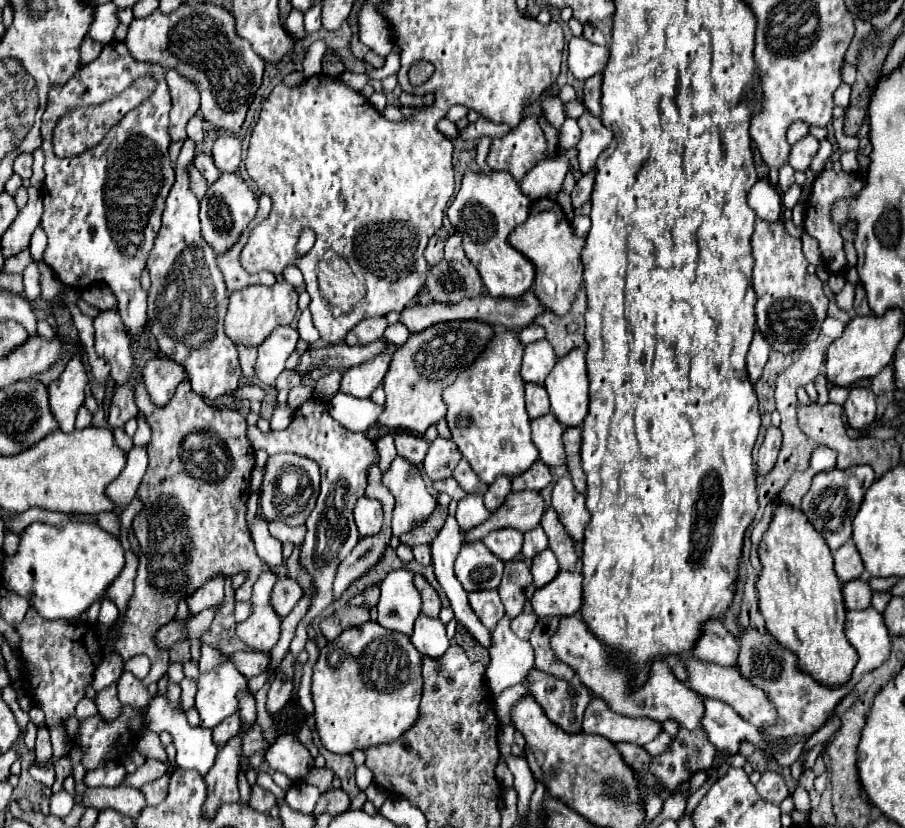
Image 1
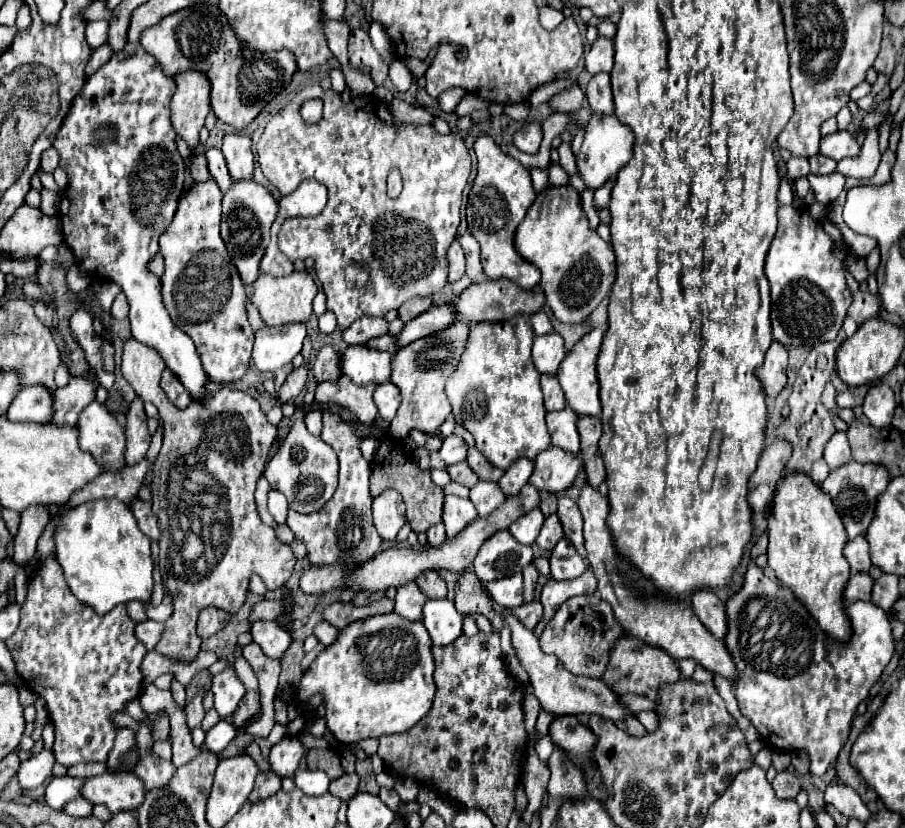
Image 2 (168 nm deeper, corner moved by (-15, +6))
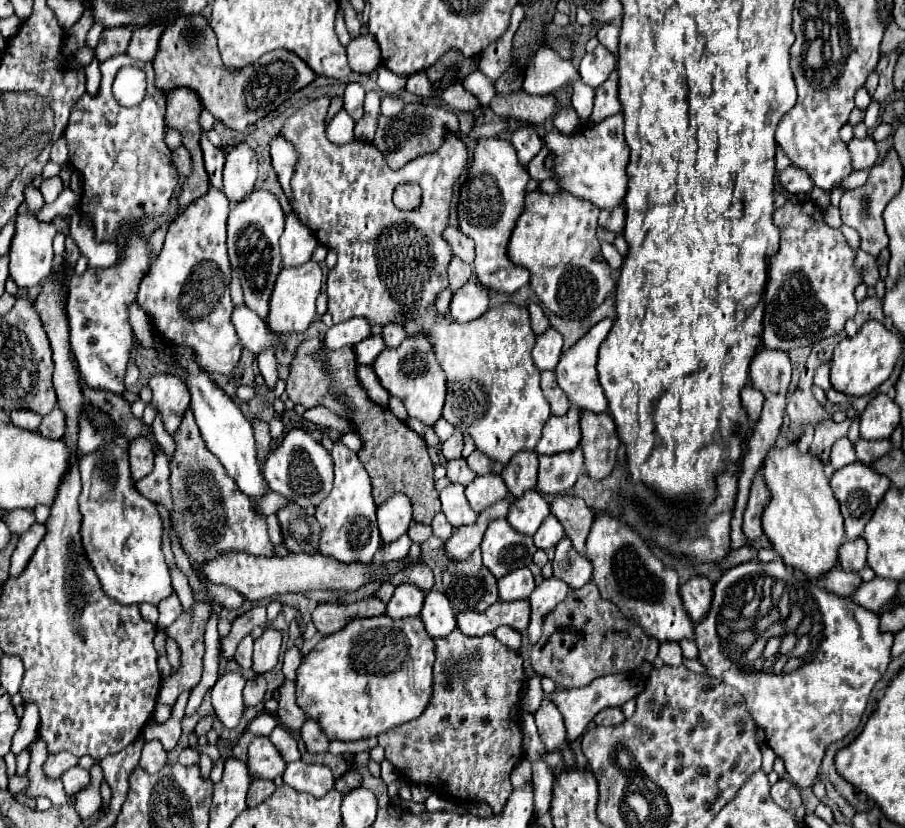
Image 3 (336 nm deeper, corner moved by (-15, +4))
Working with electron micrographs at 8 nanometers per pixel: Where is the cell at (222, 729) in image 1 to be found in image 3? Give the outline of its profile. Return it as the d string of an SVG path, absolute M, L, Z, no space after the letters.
M255 676L251 680L247 680L245 684L245 690L243 690L243 702L245 706L257 706L259 702L263 702L263 696L265 696L265 690L267 690L267 682L263 676Z

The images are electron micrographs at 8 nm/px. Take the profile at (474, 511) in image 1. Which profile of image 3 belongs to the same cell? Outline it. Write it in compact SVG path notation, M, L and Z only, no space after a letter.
M477 476L467 488L465 496L475 512L481 512L483 508L495 504L497 500L503 500L509 496L501 476Z

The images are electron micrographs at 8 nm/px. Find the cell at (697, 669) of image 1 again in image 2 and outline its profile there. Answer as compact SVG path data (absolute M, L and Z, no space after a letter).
M585 484L577 504L585 520L587 564L597 578L597 592L605 602L613 606L615 618L623 624L623 628L643 642L667 650L671 658L693 658L709 672L719 672L733 684L737 678L737 668L731 660L731 654L719 638L701 626L699 618L695 618L695 612L691 610L691 604L683 602L683 606L675 606L675 602L663 602L663 598L651 590L651 582L647 582L647 578L639 578L639 570L635 570L631 562L621 560L621 554L613 544L611 530L607 530L607 514L611 512L609 500Z

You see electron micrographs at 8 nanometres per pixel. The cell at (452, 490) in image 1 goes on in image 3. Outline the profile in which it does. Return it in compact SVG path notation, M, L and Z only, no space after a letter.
M457 458L457 460L447 462L447 478L449 478L451 482L459 482L459 484L463 484L463 486L469 486L475 476L477 476L477 474L467 466L465 458Z

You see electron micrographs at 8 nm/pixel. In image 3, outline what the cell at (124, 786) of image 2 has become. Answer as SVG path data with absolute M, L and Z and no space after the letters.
M73 766L69 768L65 774L63 774L63 786L65 786L65 792L71 796L71 794L79 794L83 788L89 786L91 782L91 776L87 770L79 768L79 766Z

